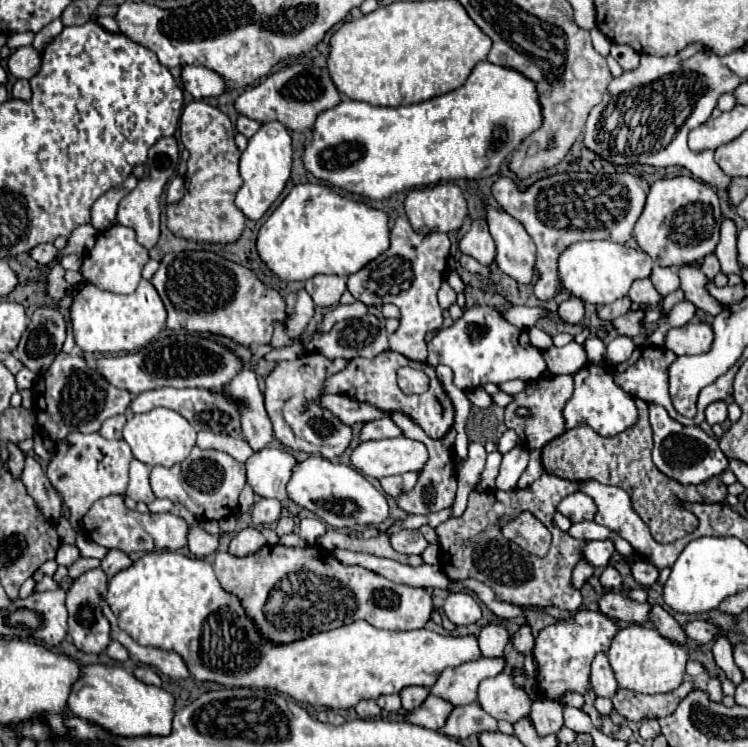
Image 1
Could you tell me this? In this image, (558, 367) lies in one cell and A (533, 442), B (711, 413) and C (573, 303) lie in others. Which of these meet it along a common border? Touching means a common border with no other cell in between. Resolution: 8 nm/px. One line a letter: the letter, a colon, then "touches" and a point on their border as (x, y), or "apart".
A: touches (559, 374)
B: apart
C: apart

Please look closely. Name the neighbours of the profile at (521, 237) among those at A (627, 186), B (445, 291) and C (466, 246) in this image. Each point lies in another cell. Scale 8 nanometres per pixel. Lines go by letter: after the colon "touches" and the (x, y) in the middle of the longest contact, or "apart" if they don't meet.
A: touches (529, 236)
B: apart
C: touches (491, 237)

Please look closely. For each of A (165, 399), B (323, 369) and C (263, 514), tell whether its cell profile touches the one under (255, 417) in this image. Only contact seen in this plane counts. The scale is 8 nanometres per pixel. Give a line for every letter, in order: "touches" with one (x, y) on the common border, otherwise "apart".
A: touches (237, 404)
B: touches (268, 416)
C: apart

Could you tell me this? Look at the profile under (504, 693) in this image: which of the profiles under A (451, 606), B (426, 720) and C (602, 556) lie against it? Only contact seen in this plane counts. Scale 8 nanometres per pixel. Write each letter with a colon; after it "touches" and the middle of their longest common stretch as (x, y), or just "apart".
A: apart
B: apart
C: apart

